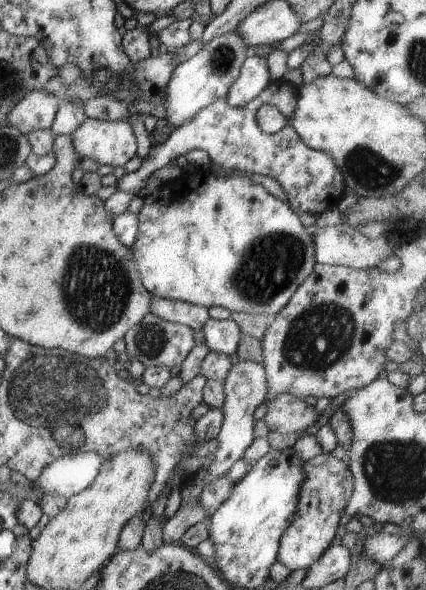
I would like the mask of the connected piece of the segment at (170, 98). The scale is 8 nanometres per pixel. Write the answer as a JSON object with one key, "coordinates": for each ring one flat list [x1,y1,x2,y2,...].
{"coordinates":[[232,31,218,37,214,36,212,41,202,46,196,55,178,64,166,86,166,123,175,129,180,128,196,117,201,109,208,107,216,100,225,99,230,86,240,75,241,65,247,58,247,48,242,38]]}

